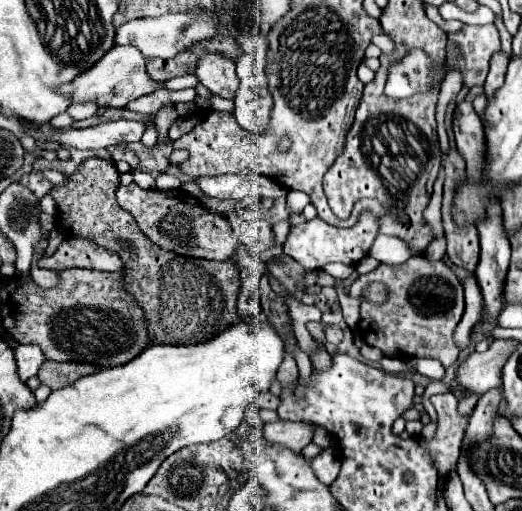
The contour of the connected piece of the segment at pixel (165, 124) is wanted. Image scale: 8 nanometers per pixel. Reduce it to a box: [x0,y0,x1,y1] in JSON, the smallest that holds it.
[154,104,179,143]

